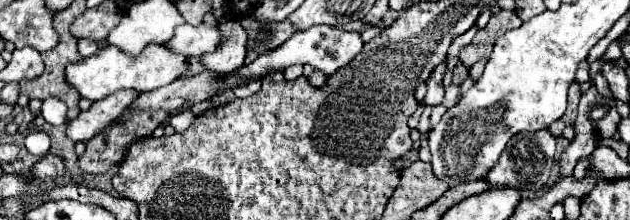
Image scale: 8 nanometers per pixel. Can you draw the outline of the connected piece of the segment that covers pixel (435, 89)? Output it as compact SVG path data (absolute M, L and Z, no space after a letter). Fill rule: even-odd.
M440 63L434 73L430 75L430 79L426 81L428 85L428 93L426 97L420 101L420 105L440 105L442 99L444 99L444 87L442 87L442 75L444 75L444 69L446 69L446 63Z

